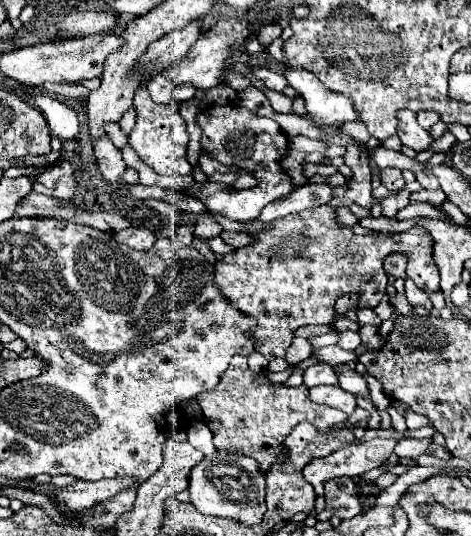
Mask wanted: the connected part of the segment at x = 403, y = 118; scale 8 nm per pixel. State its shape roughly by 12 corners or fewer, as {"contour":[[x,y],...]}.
{"contour":[[399,111],[397,135],[415,151],[429,149],[433,137],[413,111]]}

